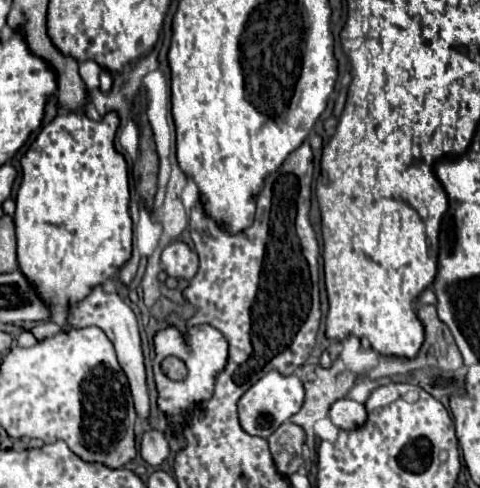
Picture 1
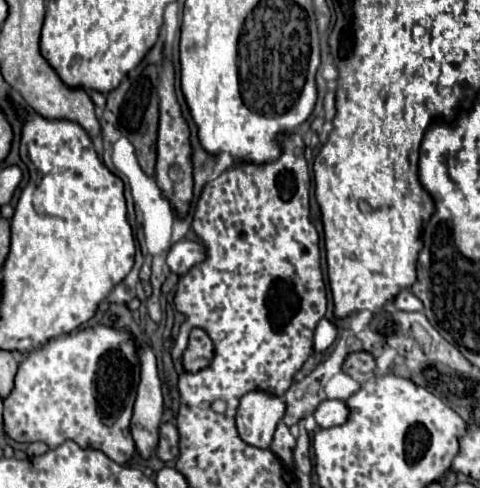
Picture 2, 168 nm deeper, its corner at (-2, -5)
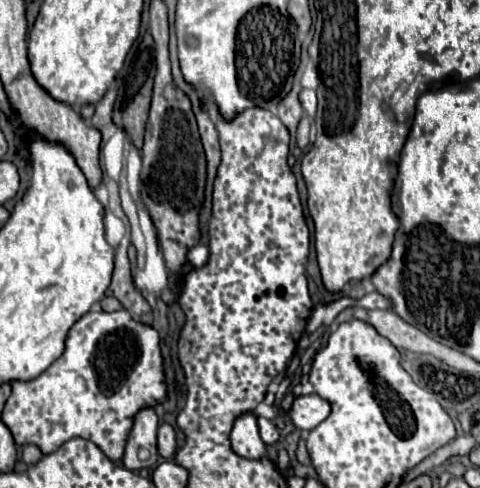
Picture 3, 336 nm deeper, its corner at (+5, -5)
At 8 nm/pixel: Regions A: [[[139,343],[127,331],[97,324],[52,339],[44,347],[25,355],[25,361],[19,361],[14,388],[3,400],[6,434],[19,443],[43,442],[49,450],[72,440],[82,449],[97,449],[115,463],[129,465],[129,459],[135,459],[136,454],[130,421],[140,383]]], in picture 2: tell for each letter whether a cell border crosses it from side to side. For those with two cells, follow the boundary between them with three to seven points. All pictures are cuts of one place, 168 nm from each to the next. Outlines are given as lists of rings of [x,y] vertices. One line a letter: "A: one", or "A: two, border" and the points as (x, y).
A: one

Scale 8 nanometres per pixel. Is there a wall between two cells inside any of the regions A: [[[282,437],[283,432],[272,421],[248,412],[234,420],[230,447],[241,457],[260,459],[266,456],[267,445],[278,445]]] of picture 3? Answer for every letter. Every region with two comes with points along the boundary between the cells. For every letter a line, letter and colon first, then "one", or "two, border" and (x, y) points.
A: two, border (259, 417), (257, 419), (259, 437), (266, 445)

